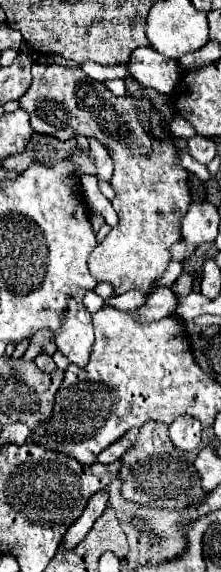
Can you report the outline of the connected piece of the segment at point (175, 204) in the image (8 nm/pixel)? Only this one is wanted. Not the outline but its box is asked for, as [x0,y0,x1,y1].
[20,64,190,294]

